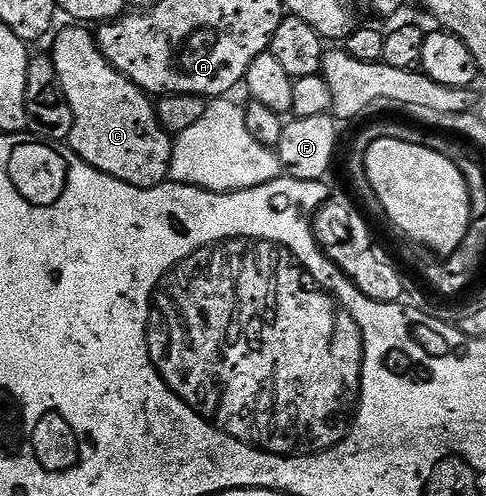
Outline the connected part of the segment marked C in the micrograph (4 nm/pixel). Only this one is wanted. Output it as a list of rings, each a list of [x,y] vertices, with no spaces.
[[[71,26],[75,28],[67,28],[55,40],[55,45],[49,49],[49,55],[53,66],[57,70],[57,78],[61,78],[61,90],[65,90],[65,98],[69,102],[69,106],[73,110],[73,130],[69,137],[69,146],[83,159],[86,164],[93,166],[97,170],[101,170],[105,174],[109,174],[113,178],[117,178],[126,184],[132,184],[138,188],[152,188],[158,184],[164,183],[168,179],[171,170],[171,145],[172,137],[159,124],[159,119],[155,113],[155,104],[152,97],[144,92],[142,88],[138,88],[124,72],[119,72],[111,65],[101,54],[96,37],[86,32],[86,27]]]

